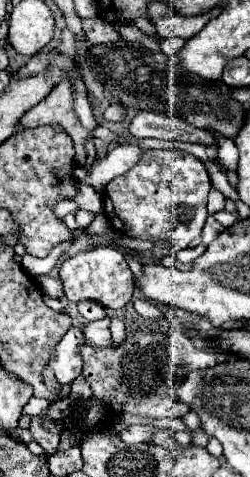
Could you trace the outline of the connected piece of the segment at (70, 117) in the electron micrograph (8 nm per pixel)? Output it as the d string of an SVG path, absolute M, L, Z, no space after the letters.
M63 80L43 102L33 106L19 120L19 124L23 128L35 128L35 126L43 126L43 124L57 124L57 126L61 124L63 130L73 138L75 152L77 152L75 154L77 166L85 166L85 162L87 162L87 150L85 150L87 138L100 138L118 145L128 144L123 138L104 126L98 126L91 132L81 126L79 118L73 110L73 90L67 80Z

